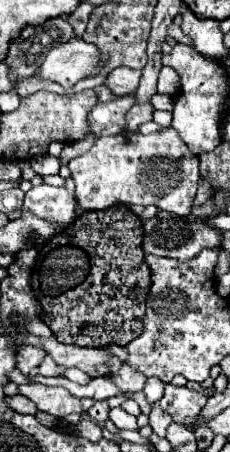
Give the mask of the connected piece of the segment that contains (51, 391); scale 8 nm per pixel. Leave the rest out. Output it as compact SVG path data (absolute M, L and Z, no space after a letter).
M24 384L20 386L20 394L28 396L30 400L36 402L38 410L48 412L56 418L62 418L66 414L72 412L82 412L82 402L80 398L72 396L66 388L58 386L58 388L48 388L48 386L40 386L40 384Z

